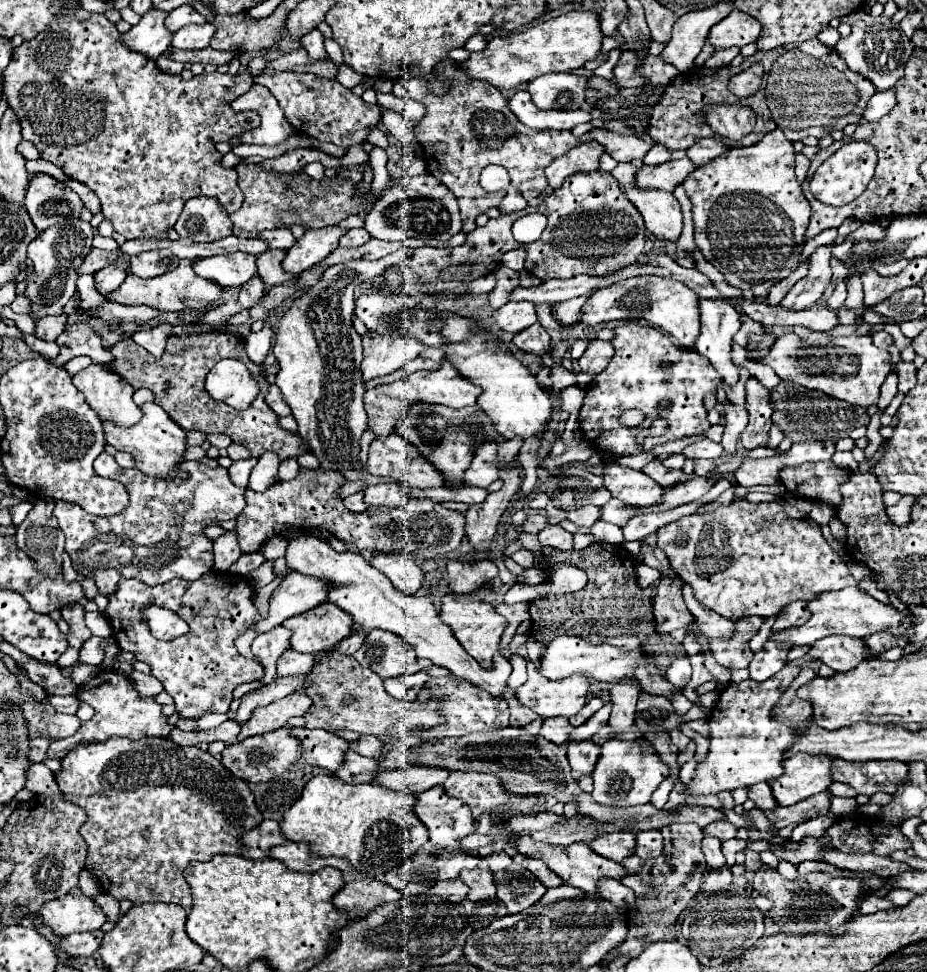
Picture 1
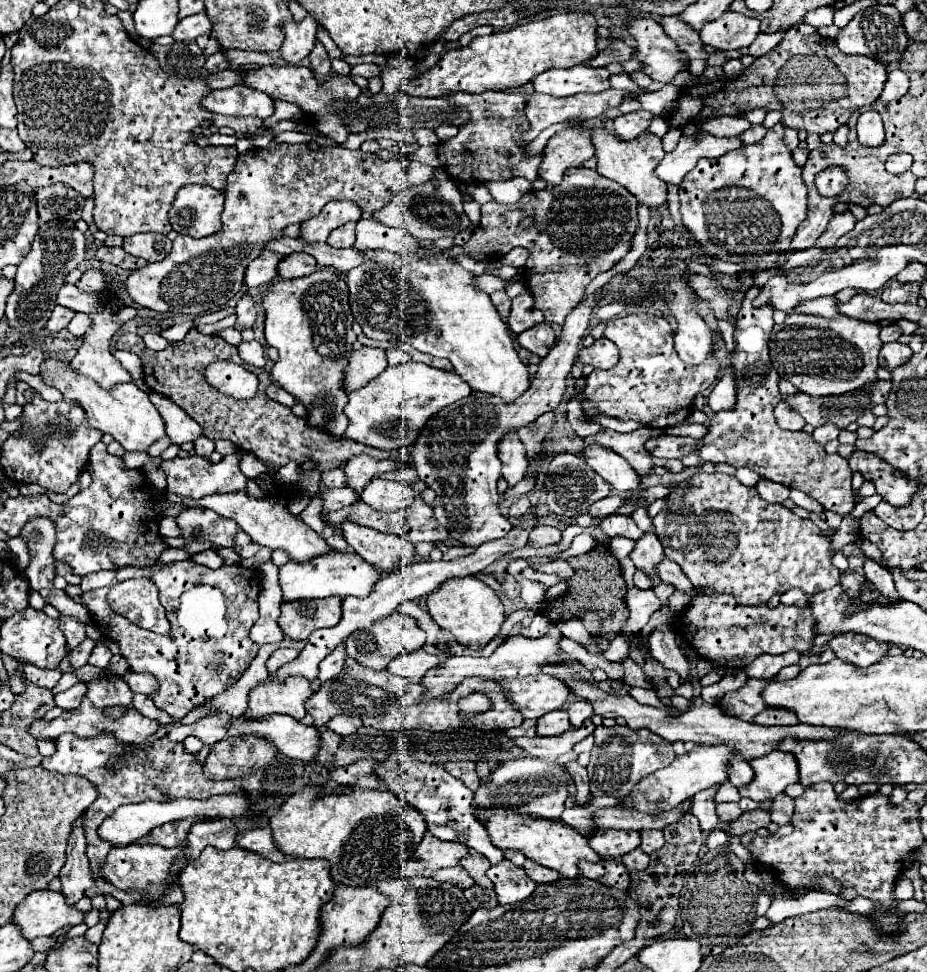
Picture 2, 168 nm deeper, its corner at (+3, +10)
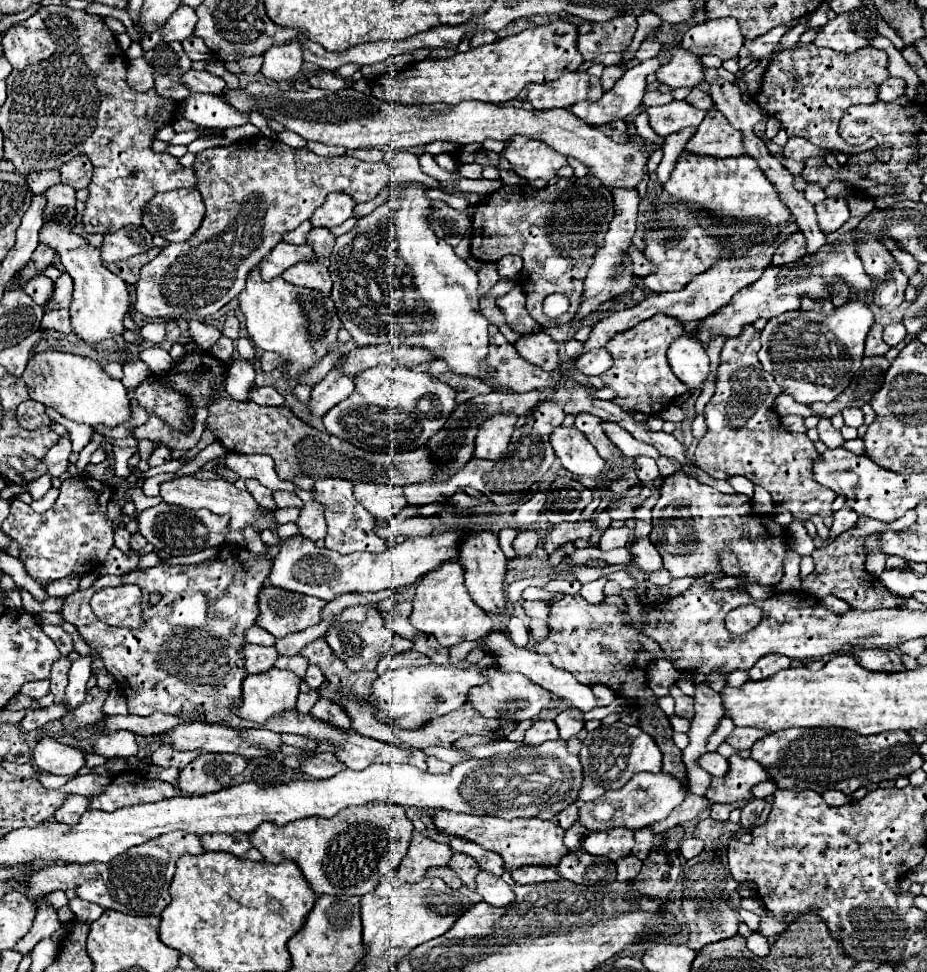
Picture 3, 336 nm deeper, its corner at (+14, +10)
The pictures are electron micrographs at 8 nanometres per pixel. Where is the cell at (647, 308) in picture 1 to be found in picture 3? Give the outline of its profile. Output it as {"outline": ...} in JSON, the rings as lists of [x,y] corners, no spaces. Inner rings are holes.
{"outline":[[[684,335],[672,343],[668,349],[668,361],[672,367],[672,373],[688,385],[688,389],[700,393],[704,387],[704,381],[710,375],[710,359],[706,355],[706,349],[702,343],[696,343],[692,335]]]}

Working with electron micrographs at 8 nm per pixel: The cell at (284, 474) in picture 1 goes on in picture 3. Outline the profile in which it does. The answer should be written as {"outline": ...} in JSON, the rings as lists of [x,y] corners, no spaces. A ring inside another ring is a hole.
{"outline":[[[276,491],[274,493],[274,499],[276,499],[276,505],[280,507],[280,509],[284,509],[284,507],[294,507],[294,509],[302,509],[304,507],[304,503],[302,503],[302,499],[300,497],[296,497],[294,493],[286,493],[286,491]]]}

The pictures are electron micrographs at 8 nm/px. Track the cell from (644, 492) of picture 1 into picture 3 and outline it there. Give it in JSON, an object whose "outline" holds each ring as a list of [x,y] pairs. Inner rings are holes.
{"outline":[[[556,427],[550,435],[550,445],[562,467],[566,467],[570,473],[598,477],[606,467],[598,451],[574,427]]]}

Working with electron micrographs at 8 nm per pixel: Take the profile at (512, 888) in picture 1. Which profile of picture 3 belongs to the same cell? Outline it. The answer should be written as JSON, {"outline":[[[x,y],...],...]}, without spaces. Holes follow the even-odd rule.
{"outline":[[[486,871],[476,875],[476,893],[494,907],[506,907],[514,901],[514,891],[502,879],[496,879],[496,875],[488,875]]]}

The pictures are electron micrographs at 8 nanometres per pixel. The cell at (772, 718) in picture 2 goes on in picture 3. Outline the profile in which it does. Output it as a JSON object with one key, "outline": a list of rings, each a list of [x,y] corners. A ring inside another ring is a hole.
{"outline":[[[734,727],[734,731],[726,737],[726,743],[730,747],[734,747],[736,751],[742,749],[752,749],[752,745],[762,739],[764,735],[768,735],[766,731],[756,731],[756,727]]]}

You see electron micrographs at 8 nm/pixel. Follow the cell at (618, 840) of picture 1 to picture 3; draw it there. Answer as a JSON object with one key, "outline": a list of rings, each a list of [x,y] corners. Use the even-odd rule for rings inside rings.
{"outline":[[[618,827],[618,829],[612,829],[612,831],[590,833],[586,837],[586,841],[582,843],[582,847],[590,855],[602,855],[602,857],[608,857],[612,861],[618,861],[618,859],[632,853],[634,833],[624,829],[624,827]]]}

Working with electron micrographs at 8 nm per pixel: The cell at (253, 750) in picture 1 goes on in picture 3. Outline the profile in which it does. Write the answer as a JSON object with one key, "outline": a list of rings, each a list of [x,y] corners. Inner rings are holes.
{"outline":[[[220,753],[220,755],[198,755],[196,761],[184,767],[178,775],[178,789],[192,795],[208,795],[230,785],[230,779],[242,773],[246,759],[240,755]]]}

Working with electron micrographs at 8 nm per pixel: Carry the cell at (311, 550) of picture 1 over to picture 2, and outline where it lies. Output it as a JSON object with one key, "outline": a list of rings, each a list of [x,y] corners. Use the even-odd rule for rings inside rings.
{"outline":[[[237,491],[235,495],[209,495],[207,499],[199,499],[199,501],[179,499],[177,495],[163,495],[159,505],[163,509],[163,515],[173,515],[173,517],[177,517],[183,507],[201,505],[205,509],[213,509],[227,519],[235,519],[237,525],[251,537],[251,541],[255,541],[259,545],[265,545],[265,547],[271,547],[271,549],[283,549],[289,555],[289,559],[297,561],[297,563],[307,563],[307,561],[311,561],[319,555],[327,555],[327,553],[337,551],[321,535],[311,531],[311,527],[307,527],[299,517],[291,515],[285,509],[283,501],[277,501],[277,499],[269,499],[269,497],[249,499],[245,495],[245,491]]]}

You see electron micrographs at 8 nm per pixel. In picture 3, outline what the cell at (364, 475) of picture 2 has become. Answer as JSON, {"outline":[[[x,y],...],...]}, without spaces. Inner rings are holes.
{"outline":[[[316,479],[314,483],[314,501],[324,505],[324,517],[328,523],[328,535],[326,535],[326,549],[338,551],[342,555],[354,553],[354,551],[370,551],[380,553],[386,549],[386,541],[374,533],[374,517],[354,499],[352,495],[352,483],[346,479]]]}

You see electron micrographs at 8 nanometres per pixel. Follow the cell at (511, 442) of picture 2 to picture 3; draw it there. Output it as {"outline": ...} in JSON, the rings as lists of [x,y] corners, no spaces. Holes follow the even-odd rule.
{"outline":[[[496,413],[488,423],[482,423],[474,443],[474,457],[496,461],[508,449],[510,435],[518,417],[514,413]]]}

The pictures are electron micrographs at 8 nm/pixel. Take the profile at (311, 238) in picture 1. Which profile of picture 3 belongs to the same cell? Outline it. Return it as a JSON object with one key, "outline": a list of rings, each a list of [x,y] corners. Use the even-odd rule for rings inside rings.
{"outline":[[[330,193],[326,197],[326,201],[322,203],[322,207],[318,207],[314,211],[314,215],[310,217],[314,227],[334,227],[334,225],[342,225],[346,219],[352,217],[352,209],[354,209],[354,199],[346,193]]]}

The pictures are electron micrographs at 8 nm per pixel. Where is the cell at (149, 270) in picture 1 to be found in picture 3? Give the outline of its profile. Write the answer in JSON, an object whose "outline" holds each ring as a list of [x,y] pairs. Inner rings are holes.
{"outline":[[[128,225],[114,233],[108,233],[104,237],[100,251],[102,251],[102,261],[114,263],[146,253],[148,249],[152,249],[152,235],[144,227]]]}

